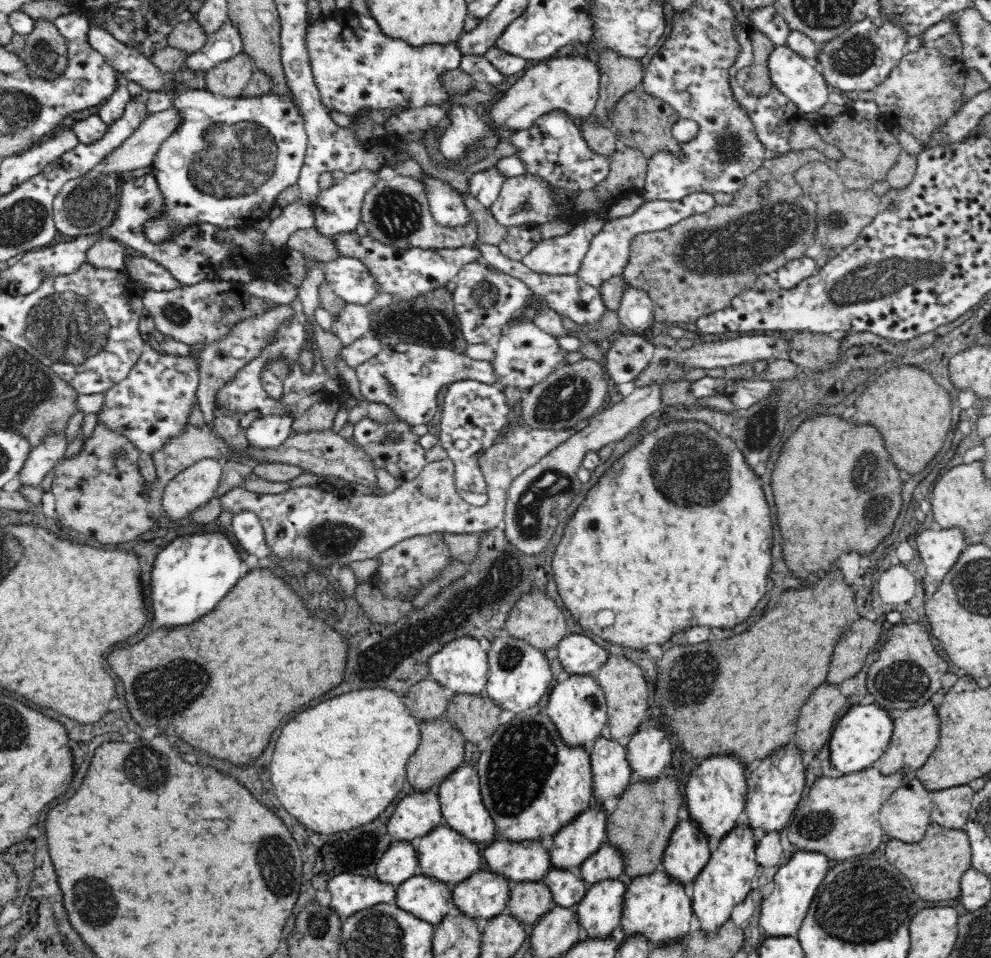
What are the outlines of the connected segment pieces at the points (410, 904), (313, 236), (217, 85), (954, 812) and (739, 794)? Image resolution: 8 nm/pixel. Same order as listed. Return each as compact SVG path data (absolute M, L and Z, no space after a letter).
M414 875L396 889L395 905L434 927L456 908L452 885L431 876Z
M315 226L309 229L296 228L288 238L287 248L298 250L311 260L330 262L340 259L333 240L322 235Z
M244 52L239 53L206 73L205 89L219 97L240 97L244 87L249 85L254 70L252 59Z
M968 785L933 791L931 821L949 829L962 829L968 820L974 794Z
M712 756L700 762L693 770L686 785L686 802L689 818L697 824L697 828L710 838L722 839L734 826L737 826L740 814L744 812L747 797L747 780L744 766L736 762L732 756Z

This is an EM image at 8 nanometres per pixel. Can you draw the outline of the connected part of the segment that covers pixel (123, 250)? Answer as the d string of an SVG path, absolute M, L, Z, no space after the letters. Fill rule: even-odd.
M100 237L88 248L87 262L98 268L121 270L129 251L126 245L112 237Z

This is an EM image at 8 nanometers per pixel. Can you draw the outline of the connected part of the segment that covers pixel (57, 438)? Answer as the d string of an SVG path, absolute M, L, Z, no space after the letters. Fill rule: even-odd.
M64 432L46 434L40 444L29 452L29 457L19 472L19 485L33 487L40 485L46 474L63 458L67 445Z

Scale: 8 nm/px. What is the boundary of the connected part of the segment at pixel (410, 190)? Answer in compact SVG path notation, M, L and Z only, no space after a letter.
M398 175L394 179L376 180L376 184L366 192L362 200L362 220L368 235L376 241L394 248L444 249L473 246L477 238L476 220L457 227L444 227L432 217L426 189L422 182L410 176Z

